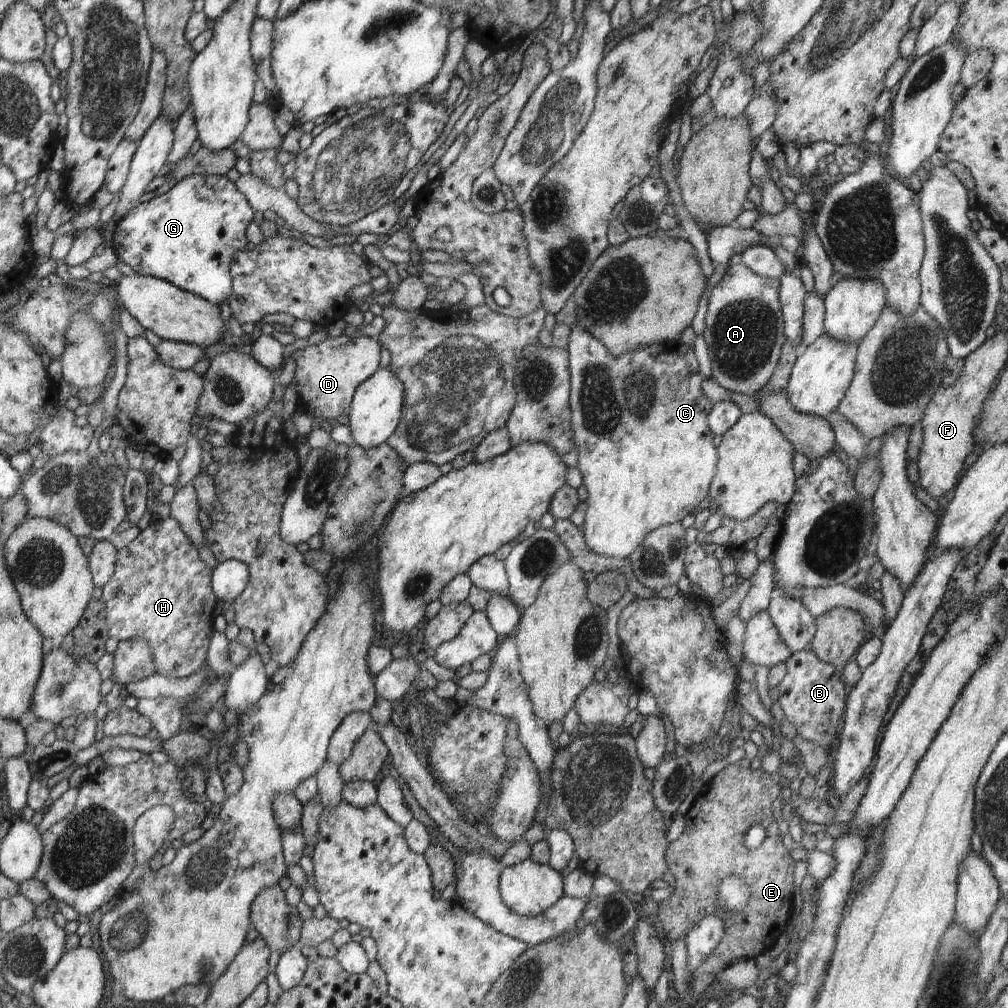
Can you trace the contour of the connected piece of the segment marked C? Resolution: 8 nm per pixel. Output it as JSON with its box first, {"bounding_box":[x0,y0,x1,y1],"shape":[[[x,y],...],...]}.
{"bounding_box":[567,323,718,559],"shape":[[[574,323],[570,328],[567,351],[569,352],[569,371],[571,374],[571,391],[569,394],[571,427],[575,443],[577,444],[576,451],[579,458],[577,468],[580,469],[583,484],[586,486],[588,493],[586,501],[588,508],[581,530],[588,548],[591,548],[596,554],[605,556],[608,559],[614,556],[626,558],[636,550],[637,546],[642,544],[647,534],[662,525],[680,523],[709,494],[709,488],[716,474],[718,462],[717,448],[714,447],[712,442],[715,434],[710,430],[707,423],[709,412],[714,404],[702,390],[702,383],[706,378],[700,374],[693,347],[684,344],[680,339],[638,347],[633,351],[628,351],[615,357],[607,351],[607,348],[595,336],[583,329],[580,323]]]}

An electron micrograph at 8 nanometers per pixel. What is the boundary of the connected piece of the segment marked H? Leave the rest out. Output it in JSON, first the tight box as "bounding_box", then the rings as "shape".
{"bounding_box":[102,516,219,679],"shape":[[[171,516],[167,519],[151,520],[148,527],[140,532],[136,539],[130,542],[126,547],[117,551],[117,561],[115,564],[114,574],[108,581],[106,586],[103,586],[102,602],[106,605],[106,620],[111,637],[116,640],[130,640],[136,637],[142,637],[150,645],[150,650],[153,654],[155,662],[155,672],[159,675],[171,679],[183,679],[189,677],[200,669],[204,661],[207,660],[207,652],[209,650],[209,640],[214,630],[219,628],[218,620],[214,616],[214,606],[218,603],[216,595],[212,588],[212,568],[206,566],[200,559],[197,548],[190,542],[190,539],[182,532],[177,520]]]}

